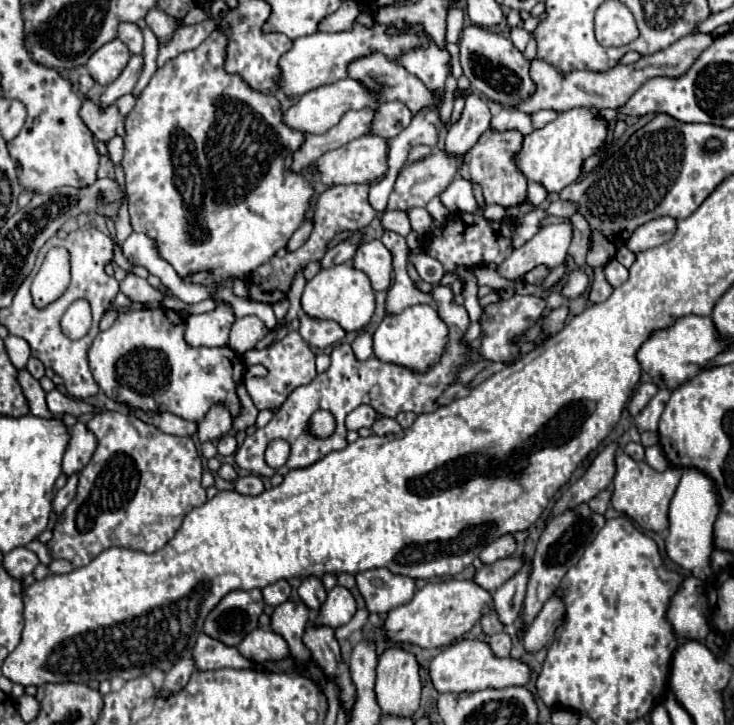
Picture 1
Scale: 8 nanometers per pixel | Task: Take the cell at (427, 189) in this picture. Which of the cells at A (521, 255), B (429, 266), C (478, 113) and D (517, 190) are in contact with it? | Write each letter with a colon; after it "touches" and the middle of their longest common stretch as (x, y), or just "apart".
A: apart
B: apart
C: touches (452, 153)
D: touches (462, 164)

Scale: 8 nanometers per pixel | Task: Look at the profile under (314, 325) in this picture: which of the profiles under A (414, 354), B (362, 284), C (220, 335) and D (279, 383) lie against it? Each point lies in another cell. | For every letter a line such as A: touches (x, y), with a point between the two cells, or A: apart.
A: apart
B: touches (327, 319)
C: apart
D: touches (305, 340)

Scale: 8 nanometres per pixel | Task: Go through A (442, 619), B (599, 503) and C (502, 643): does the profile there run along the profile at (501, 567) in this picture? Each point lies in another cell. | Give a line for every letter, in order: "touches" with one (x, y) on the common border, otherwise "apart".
A: touches (481, 586)
B: apart
C: apart

